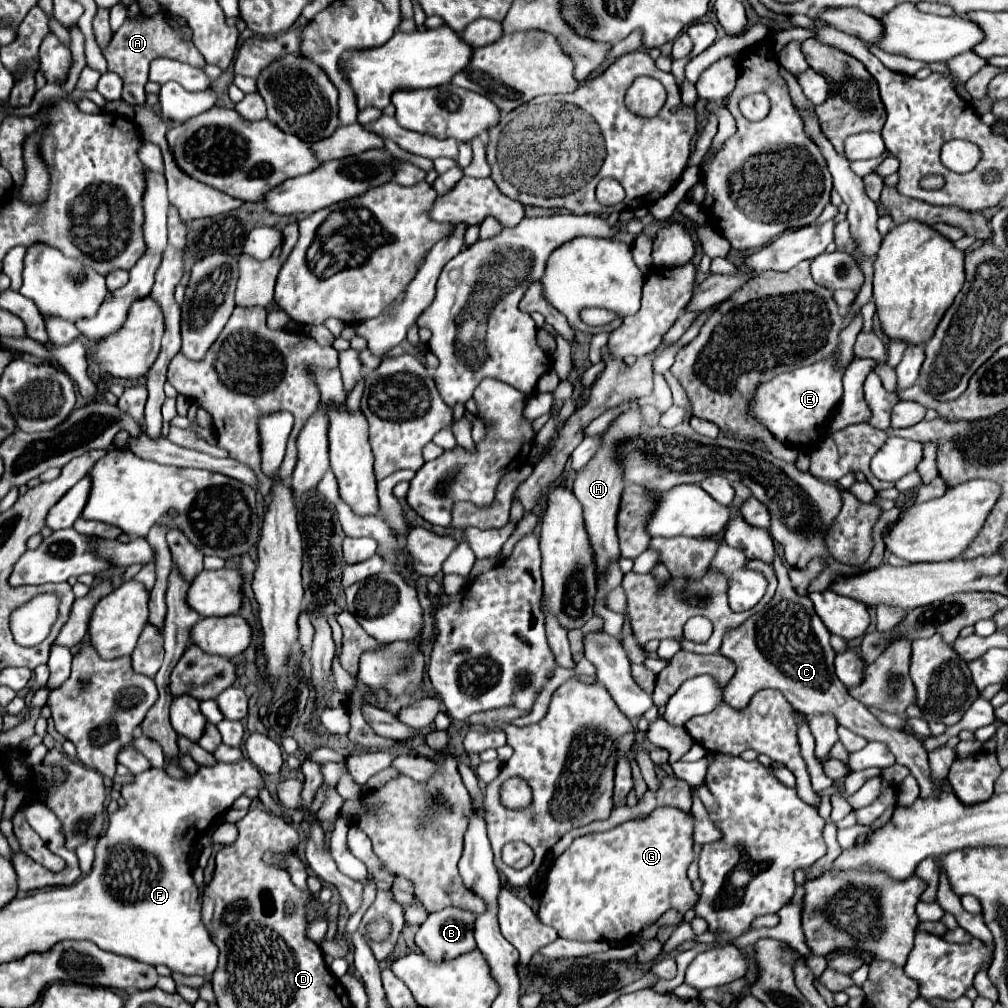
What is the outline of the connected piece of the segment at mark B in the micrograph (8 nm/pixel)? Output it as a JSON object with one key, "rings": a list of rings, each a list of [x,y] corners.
{"rings":[[[447,908],[441,912],[433,912],[419,926],[415,934],[415,944],[421,954],[435,964],[443,960],[453,960],[459,954],[475,948],[473,920],[475,914],[465,910]]]}

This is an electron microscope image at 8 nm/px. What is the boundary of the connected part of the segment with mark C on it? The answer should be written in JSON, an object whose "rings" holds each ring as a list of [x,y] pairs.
{"rings":[[[775,554],[773,568],[779,580],[773,600],[763,610],[745,620],[741,626],[729,628],[723,636],[719,652],[733,660],[737,666],[737,672],[731,678],[735,680],[735,684],[725,686],[723,700],[733,708],[743,708],[755,692],[763,688],[773,688],[779,690],[795,710],[801,710],[807,716],[831,712],[837,716],[841,726],[863,736],[867,742],[885,742],[897,762],[907,766],[917,778],[921,786],[921,796],[929,796],[933,792],[933,784],[927,764],[927,750],[923,748],[923,744],[911,734],[905,734],[897,728],[887,728],[861,702],[849,696],[847,688],[835,676],[835,652],[829,644],[829,630],[823,626],[823,622],[819,622],[811,600],[795,594],[787,576],[787,568],[779,554]]]}

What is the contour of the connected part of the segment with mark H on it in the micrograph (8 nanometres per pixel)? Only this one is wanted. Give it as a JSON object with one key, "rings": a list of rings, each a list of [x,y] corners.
{"rings":[[[629,410],[629,412],[621,414],[611,424],[611,428],[605,432],[601,450],[595,454],[595,458],[589,462],[589,466],[585,470],[577,472],[577,478],[575,478],[573,494],[577,496],[577,500],[583,506],[583,518],[585,518],[585,528],[587,528],[587,536],[591,542],[591,550],[593,550],[593,562],[595,562],[597,576],[603,576],[607,572],[609,564],[619,562],[619,558],[621,558],[615,522],[617,522],[617,510],[619,510],[619,500],[621,500],[625,482],[623,482],[623,478],[619,478],[619,466],[615,466],[615,442],[619,442],[619,438],[629,438],[631,434],[639,434],[639,430],[643,430],[643,428],[645,426],[643,426],[637,410]]]}

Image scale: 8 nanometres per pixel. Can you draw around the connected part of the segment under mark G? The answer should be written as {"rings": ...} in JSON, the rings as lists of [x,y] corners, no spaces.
{"rings":[[[661,806],[643,820],[629,820],[609,832],[575,838],[549,868],[547,886],[537,912],[539,920],[555,928],[559,938],[565,940],[617,942],[627,936],[637,936],[643,926],[653,926],[667,910],[677,910],[685,916],[685,912],[691,910],[699,898],[687,878],[687,868],[695,860],[693,828],[695,818],[691,812],[675,806]]]}

